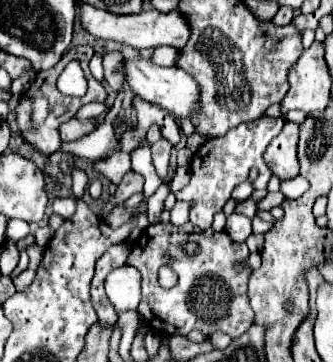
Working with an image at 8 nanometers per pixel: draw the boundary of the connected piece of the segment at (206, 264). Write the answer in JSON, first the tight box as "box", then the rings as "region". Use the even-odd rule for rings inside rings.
{"box":[127,223,255,337],"region":[[[155,223],[147,227],[149,233],[143,233],[131,247],[129,259],[127,263],[133,265],[135,269],[141,271],[141,289],[143,289],[143,297],[139,303],[139,313],[143,315],[143,319],[147,321],[149,327],[153,327],[155,331],[163,333],[163,335],[187,335],[193,329],[199,329],[201,333],[209,335],[213,329],[221,329],[223,333],[227,333],[229,337],[241,337],[255,321],[255,313],[249,305],[249,297],[247,297],[247,271],[237,273],[233,269],[235,261],[243,261],[249,255],[249,249],[245,243],[235,243],[229,239],[229,235],[225,231],[193,231],[193,225],[173,225],[173,223]],[[187,241],[195,241],[199,245],[197,253],[187,253],[183,247]],[[161,265],[169,265],[177,275],[179,275],[179,283],[173,289],[163,289],[157,281],[157,269]]]}

